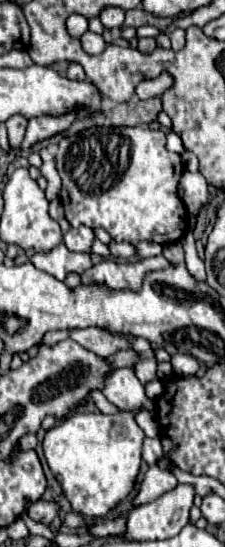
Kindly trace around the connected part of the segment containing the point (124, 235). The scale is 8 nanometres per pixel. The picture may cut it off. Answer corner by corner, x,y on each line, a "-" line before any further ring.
100,126
62,138
56,168
62,178
60,202
70,226
102,226
114,240
130,244
138,240
158,244
180,240
186,232
186,208
178,198
178,180
184,166
180,154
172,154
164,146
164,132
148,126

